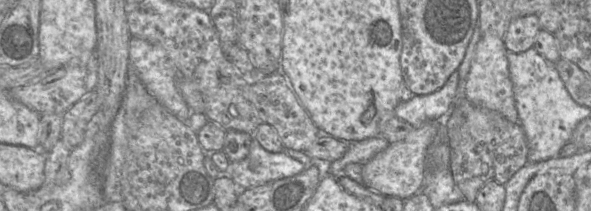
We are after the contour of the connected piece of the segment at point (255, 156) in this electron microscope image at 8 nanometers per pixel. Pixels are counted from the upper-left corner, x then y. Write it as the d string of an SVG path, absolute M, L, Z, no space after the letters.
M254 138L248 155L241 161L230 163L228 175L238 190L291 177L301 173L305 166L284 152L272 153L265 150Z

